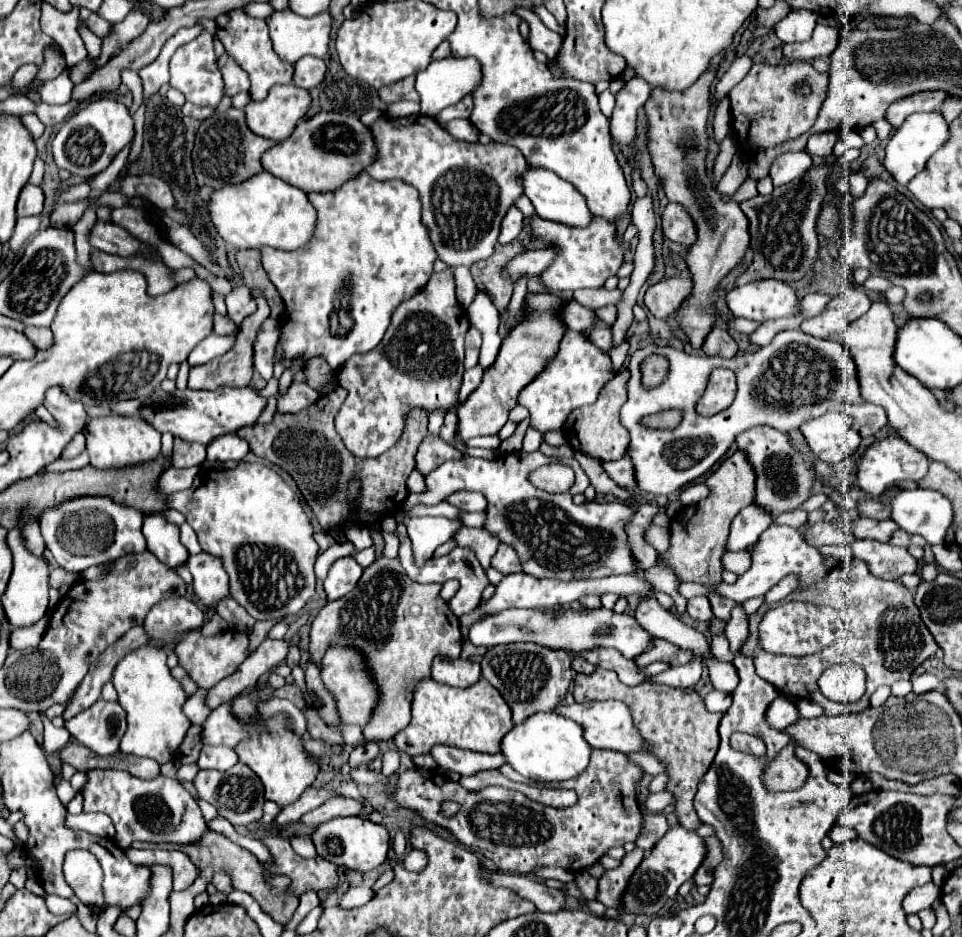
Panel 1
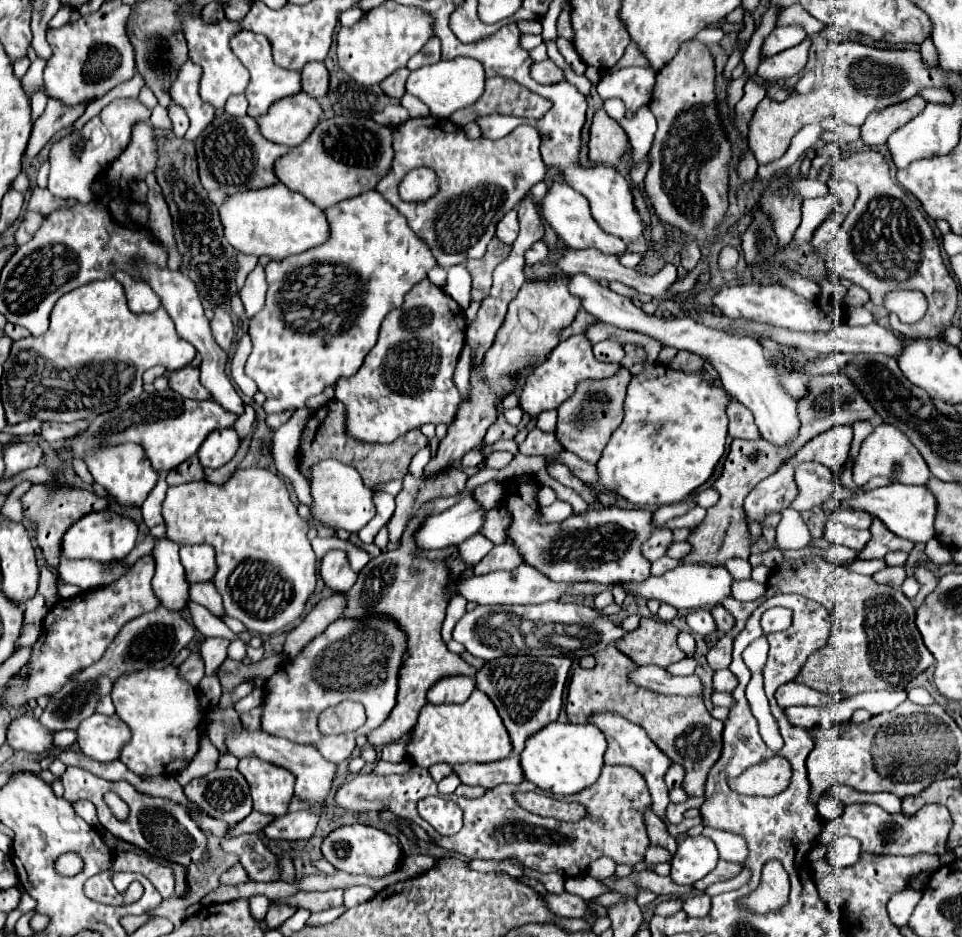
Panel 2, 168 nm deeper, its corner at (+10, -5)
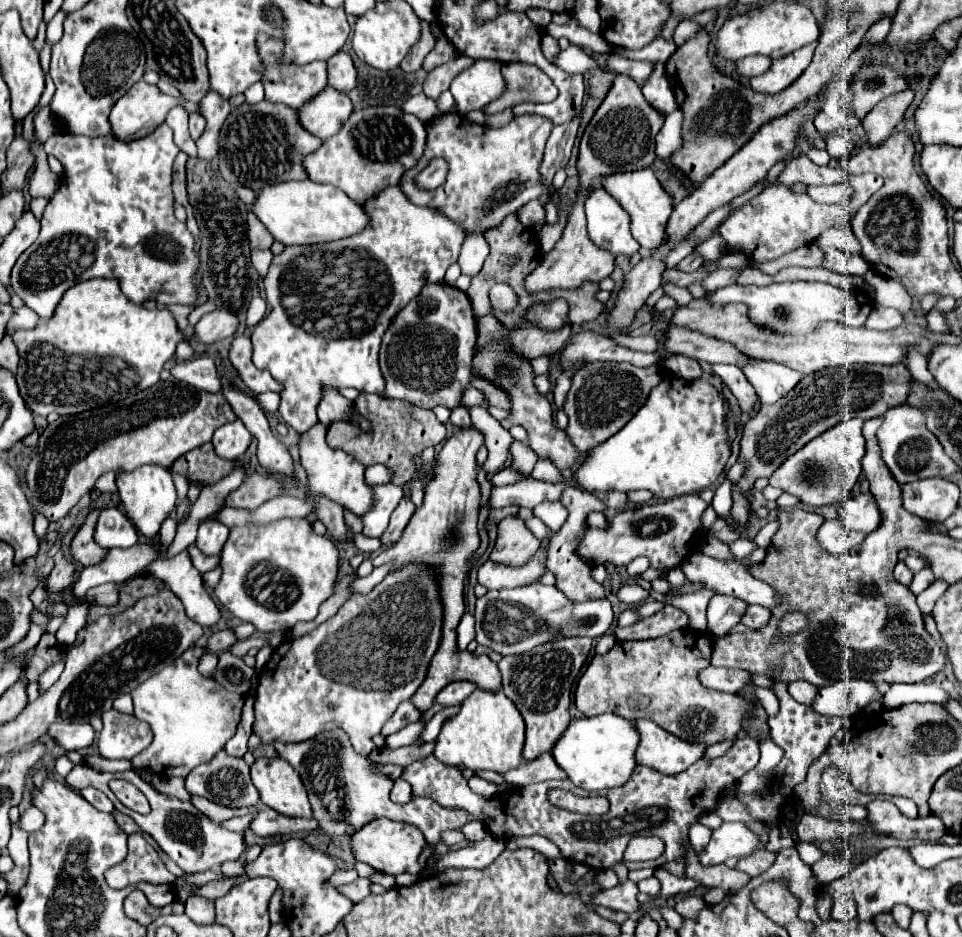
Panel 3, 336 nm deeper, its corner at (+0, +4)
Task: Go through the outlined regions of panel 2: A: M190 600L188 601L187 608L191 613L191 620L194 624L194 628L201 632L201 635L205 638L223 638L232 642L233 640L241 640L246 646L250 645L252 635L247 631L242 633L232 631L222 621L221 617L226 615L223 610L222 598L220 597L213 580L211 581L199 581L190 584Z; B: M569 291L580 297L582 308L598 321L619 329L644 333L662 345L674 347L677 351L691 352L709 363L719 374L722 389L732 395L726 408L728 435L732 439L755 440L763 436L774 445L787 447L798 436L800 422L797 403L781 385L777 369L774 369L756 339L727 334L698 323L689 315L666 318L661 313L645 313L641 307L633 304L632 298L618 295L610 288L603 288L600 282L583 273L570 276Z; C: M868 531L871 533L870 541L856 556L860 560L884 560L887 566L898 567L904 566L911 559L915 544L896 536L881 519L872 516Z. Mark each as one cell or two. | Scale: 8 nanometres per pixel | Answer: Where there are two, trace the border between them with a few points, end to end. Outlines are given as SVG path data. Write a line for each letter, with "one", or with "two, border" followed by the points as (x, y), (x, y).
A: two, border (189, 600), (201, 604), (220, 618)
B: two, border (731, 396), (736, 397), (751, 412), (754, 423), (761, 435)
C: two, border (910, 555), (903, 550), (892, 550), (883, 559)

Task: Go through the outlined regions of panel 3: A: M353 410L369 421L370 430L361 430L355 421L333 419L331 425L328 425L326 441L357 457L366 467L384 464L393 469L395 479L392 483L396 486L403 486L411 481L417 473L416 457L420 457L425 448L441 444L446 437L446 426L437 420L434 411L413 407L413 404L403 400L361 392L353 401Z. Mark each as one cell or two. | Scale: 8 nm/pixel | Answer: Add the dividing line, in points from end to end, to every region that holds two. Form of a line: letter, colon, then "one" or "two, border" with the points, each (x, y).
A: one

